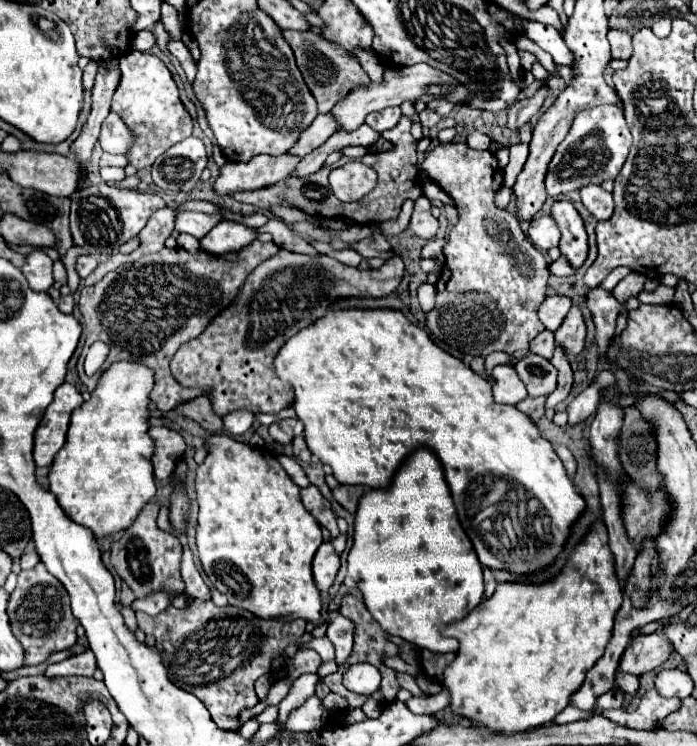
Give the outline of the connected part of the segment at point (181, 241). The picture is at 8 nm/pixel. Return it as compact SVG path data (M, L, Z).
M181 233L181 235L177 237L177 245L183 247L183 249L185 249L187 253L191 253L191 255L197 255L197 253L201 251L199 241L197 241L193 235L187 235L187 233Z

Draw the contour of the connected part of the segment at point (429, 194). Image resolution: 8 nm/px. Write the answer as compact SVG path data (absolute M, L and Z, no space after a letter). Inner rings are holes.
M434 182L424 183L422 186L423 195L429 200L439 200L444 205L454 205L453 200L439 185Z

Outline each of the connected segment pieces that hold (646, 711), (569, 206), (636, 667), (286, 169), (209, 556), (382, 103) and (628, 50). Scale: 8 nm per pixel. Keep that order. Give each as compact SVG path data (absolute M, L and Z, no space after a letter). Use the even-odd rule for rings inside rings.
M647 689L641 699L637 709L633 711L625 711L625 709L613 709L613 711L605 711L601 715L605 715L607 719L611 719L617 725L625 725L625 727L633 727L633 729L655 729L661 725L661 721L673 713L673 709L677 709L679 699L663 699L659 697L659 693L655 689Z
M555 201L551 207L551 217L561 231L561 255L567 257L571 267L581 267L587 257L587 233L583 227L583 219L579 217L571 201Z
M657 633L637 635L631 639L625 653L621 655L619 671L631 675L643 675L659 667L669 657L669 653L671 653L671 643L665 637Z
M283 153L279 157L257 155L249 163L227 163L225 167L221 167L221 175L215 181L213 189L225 195L247 189L261 189L291 175L299 161L301 157Z
M213 433L205 439L205 447L207 447L207 457L205 461L197 467L197 479L195 479L195 485L197 485L197 501L199 501L199 523L197 523L197 549L199 549L199 561L203 565L203 571L207 573L209 581L221 591L227 595L229 599L229 605L235 605L235 607L241 607L241 609L249 609L251 613L257 613L259 617L265 617L265 619L283 619L283 621L289 621L289 619L307 619L307 621L317 621L321 617L321 597L319 597L319 591L317 587L313 585L313 575L311 575L311 561L313 561L313 555L317 551L317 547L323 543L321 539L321 527L317 523L317 519L303 507L301 503L301 487L297 487L293 483L293 479L287 475L287 471L281 467L281 463L275 459L275 457L267 457L263 449L257 449L257 447L251 447L247 443L239 443L235 441L233 437L225 435L225 433Z
M417 63L413 67L389 67L389 69L385 69L383 83L371 83L365 89L353 89L353 93L349 93L349 97L345 97L345 101L341 101L341 105L335 105L331 113L335 115L335 119L339 123L339 129L353 131L361 123L365 123L367 113L379 111L379 109L385 109L385 107L395 107L395 105L401 105L403 101L413 101L415 103L419 99L423 103L429 103L433 99L447 99L451 103L463 105L467 101L467 97L469 97L469 91L463 83L459 83L451 75L447 75L443 71L437 71L437 69L433 69L425 63Z
M609 31L609 43L611 43L611 57L613 59L629 59L633 53L631 37L623 31Z

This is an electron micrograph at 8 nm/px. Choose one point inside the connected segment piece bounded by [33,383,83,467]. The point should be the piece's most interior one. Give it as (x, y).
(50, 435)

